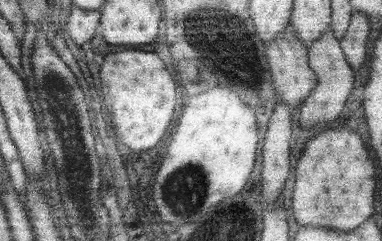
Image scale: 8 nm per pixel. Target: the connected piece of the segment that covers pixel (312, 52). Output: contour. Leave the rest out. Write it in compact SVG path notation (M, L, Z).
M329 27L322 32L320 38L310 42L307 49L307 64L315 75L315 86L298 107L300 109L298 111L300 127L322 131L328 127L330 121L334 121L338 117L338 113L344 107L344 102L346 102L350 89L352 89L352 83L354 83L354 73L342 54L339 41L332 36Z

